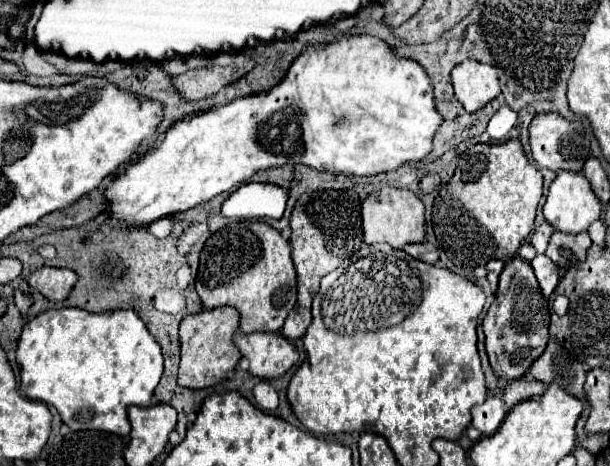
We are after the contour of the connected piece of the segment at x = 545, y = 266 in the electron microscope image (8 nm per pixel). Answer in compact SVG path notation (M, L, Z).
M536 255L532 259L532 269L536 273L536 279L540 283L540 289L546 297L552 295L552 291L558 287L560 283L560 275L558 275L558 267L546 257L546 255Z

